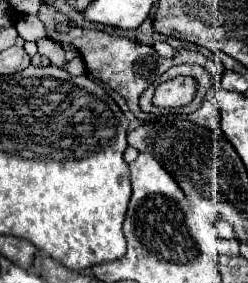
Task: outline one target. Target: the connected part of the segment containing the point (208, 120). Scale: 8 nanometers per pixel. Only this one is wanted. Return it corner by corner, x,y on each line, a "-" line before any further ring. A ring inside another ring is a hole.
205,100
203,102
203,106
195,112
195,114
191,114
191,116
187,116
193,124
197,124
197,126
207,126
207,128
211,128
211,130
221,130
221,116
219,116
219,108
215,108
215,104
211,102
211,100

